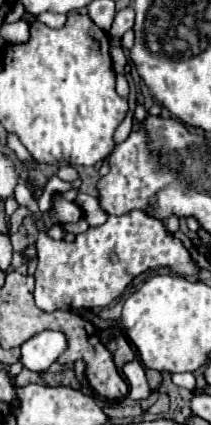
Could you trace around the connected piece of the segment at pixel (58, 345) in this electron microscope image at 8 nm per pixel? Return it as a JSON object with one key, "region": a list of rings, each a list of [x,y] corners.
{"region":[[[43,331],[21,345],[21,363],[29,371],[41,373],[49,369],[67,349],[67,337],[61,331]]]}

